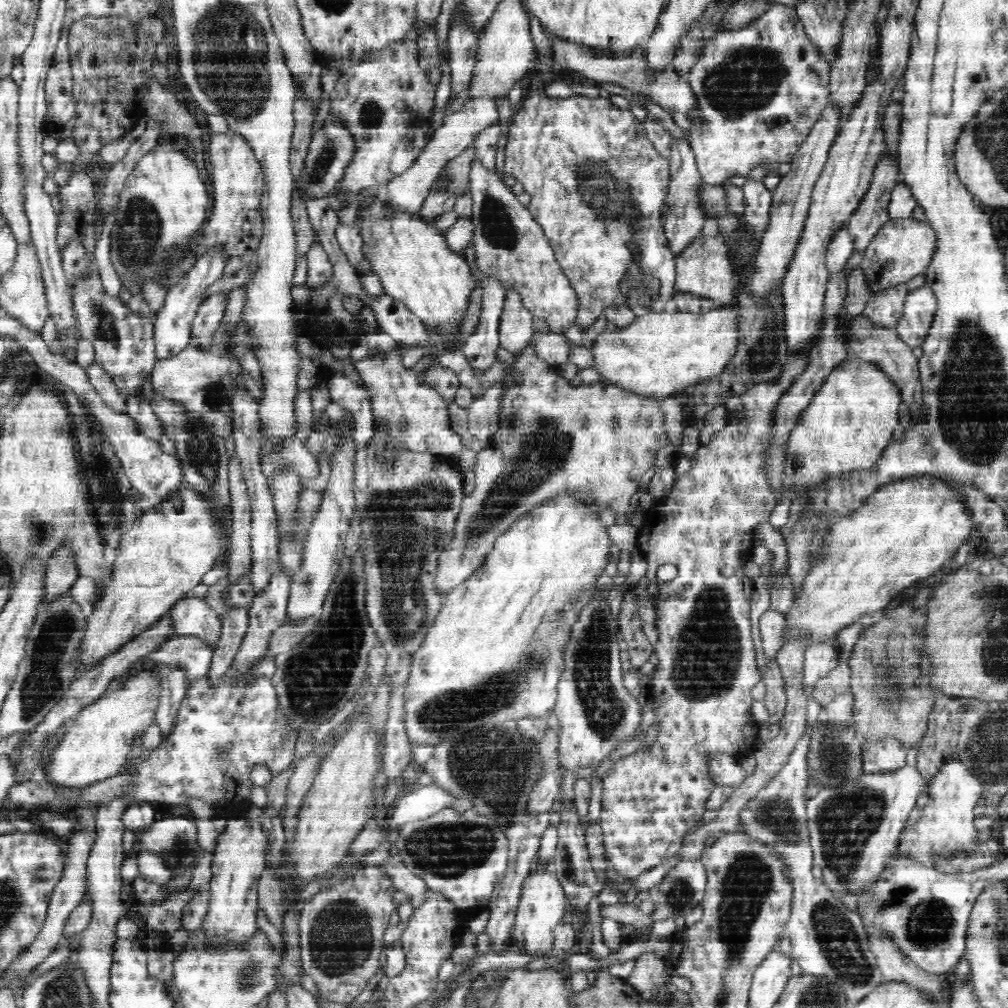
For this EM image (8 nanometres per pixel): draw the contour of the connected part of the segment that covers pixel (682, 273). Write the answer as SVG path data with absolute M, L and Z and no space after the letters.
M699 233L675 256L675 260L674 291L676 294L708 298L719 304L719 307L733 306L739 276L730 257L729 248L719 235L704 236Z

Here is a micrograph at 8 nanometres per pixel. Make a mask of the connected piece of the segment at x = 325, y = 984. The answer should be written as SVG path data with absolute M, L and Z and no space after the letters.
M376 864L363 866L343 883L324 889L309 901L304 901L299 913L296 922L299 960L305 972L315 981L321 996L330 1002L347 1005L354 1002L381 970L387 947L384 943L384 932L389 926L390 914L396 910L395 903L398 900L389 894L386 886L388 879L384 872Z

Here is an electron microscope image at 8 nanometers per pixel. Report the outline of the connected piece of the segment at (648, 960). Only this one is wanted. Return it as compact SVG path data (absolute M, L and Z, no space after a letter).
M643 954L636 959L635 967L627 977L628 982L641 995L647 995L652 988L663 989L671 978L666 971L664 958L652 954Z

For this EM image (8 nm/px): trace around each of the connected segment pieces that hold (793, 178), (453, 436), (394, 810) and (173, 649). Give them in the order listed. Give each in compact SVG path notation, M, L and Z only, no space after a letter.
M830 100L822 112L816 124L812 126L806 140L796 152L791 169L787 172L778 186L773 191L773 201L770 217L770 228L762 238L762 246L760 246L760 254L758 256L758 272L752 278L749 284L752 289L752 295L764 295L769 290L770 284L780 286L784 272L788 267L789 261L794 255L797 241L800 239L804 220L808 214L808 208L811 201L812 189L826 160L836 135L840 130L842 119L844 119L842 107L836 106L833 100Z
M399 351L384 358L364 357L353 365L364 381L374 426L387 426L389 438L399 438L406 448L414 452L429 452L450 457L462 450L464 438L450 426L447 402L440 393L420 380L420 375L433 364L430 355L416 360L413 368L405 368Z
M433 783L418 789L404 789L392 805L386 837L406 822L432 816L434 812L450 807L450 800L454 800L452 795Z
M195 634L175 635L148 655L157 664L179 664L187 668L188 684L211 667L216 646Z

